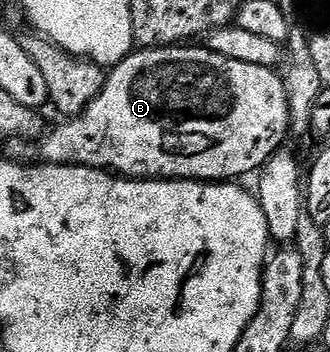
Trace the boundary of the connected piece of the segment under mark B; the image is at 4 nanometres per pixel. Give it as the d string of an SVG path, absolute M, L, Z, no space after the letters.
M164 47L162 49L144 49L132 51L121 63L117 63L106 74L106 81L100 93L77 115L64 120L55 130L44 132L38 138L40 162L49 165L80 165L89 169L110 171L124 179L182 179L184 181L209 181L212 183L231 183L243 179L246 173L254 174L278 151L289 137L290 113L289 101L283 86L283 78L275 69L257 67L253 63L237 63L237 59L225 59L212 53L206 47Z

